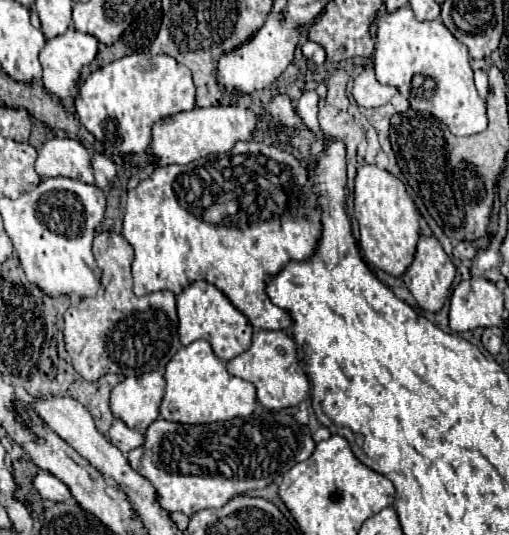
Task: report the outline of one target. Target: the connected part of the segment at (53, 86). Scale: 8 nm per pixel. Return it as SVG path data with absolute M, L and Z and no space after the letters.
M70 26L64 34L60 36L54 36L54 38L48 38L42 52L40 52L40 64L44 68L44 88L58 96L58 98L76 98L78 94L78 88L76 88L76 80L80 76L80 70L82 66L90 64L98 52L98 40L90 34L84 34L84 32L78 32L74 26Z

